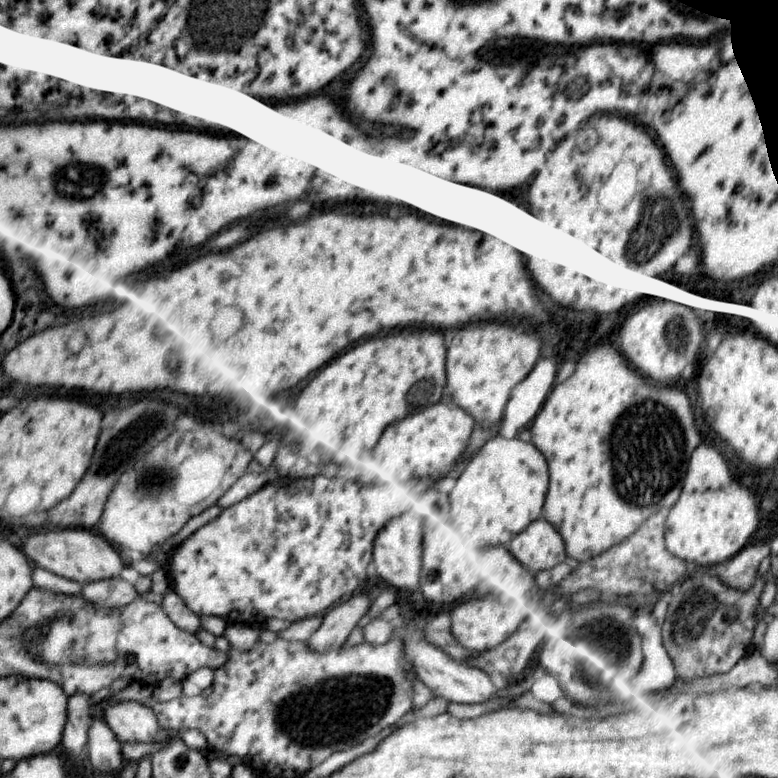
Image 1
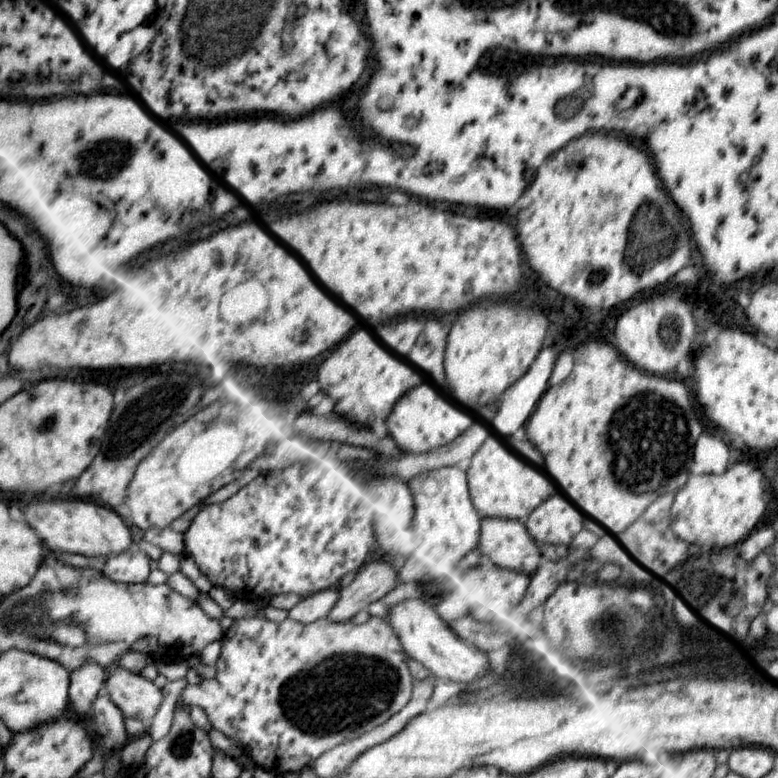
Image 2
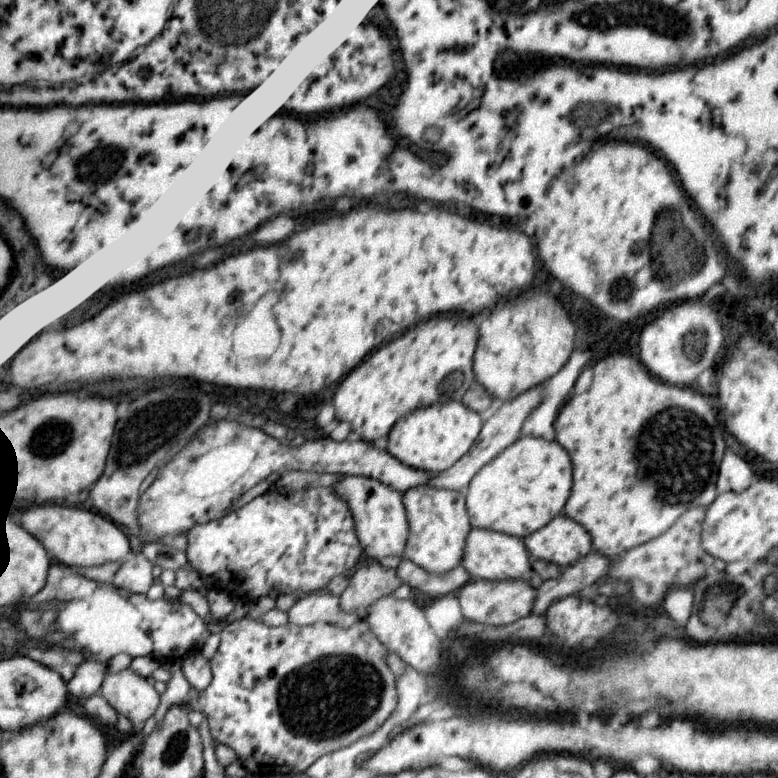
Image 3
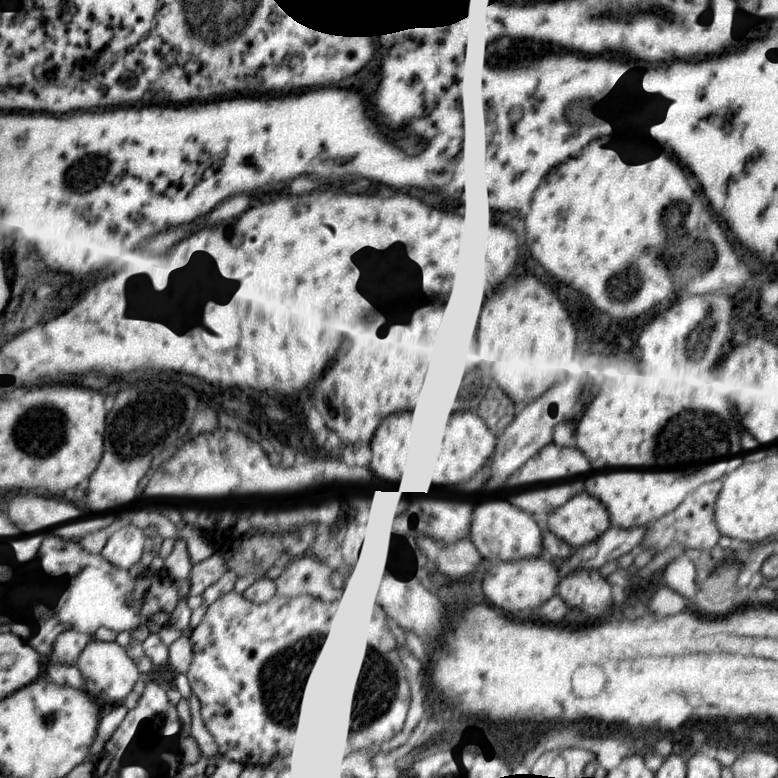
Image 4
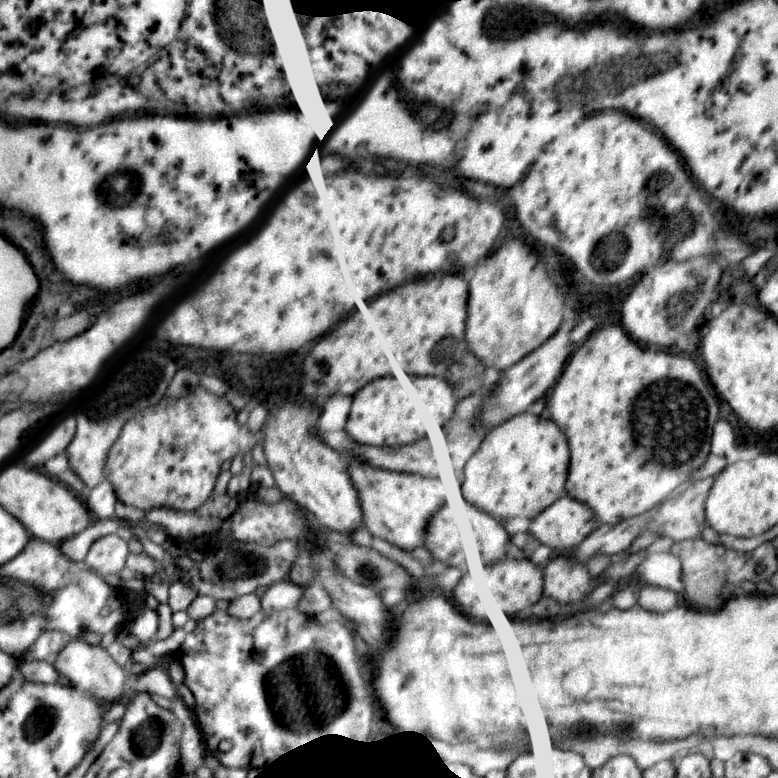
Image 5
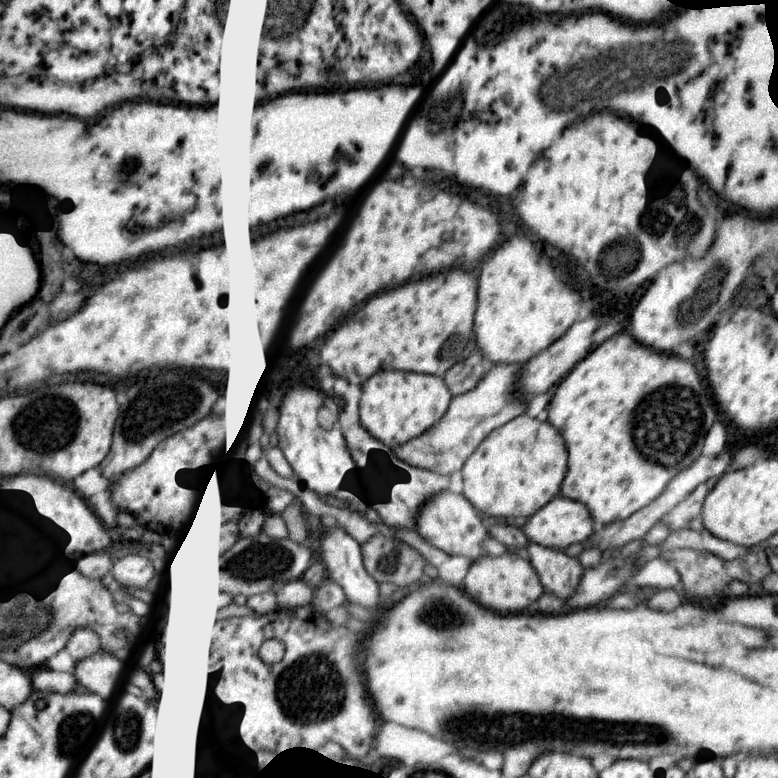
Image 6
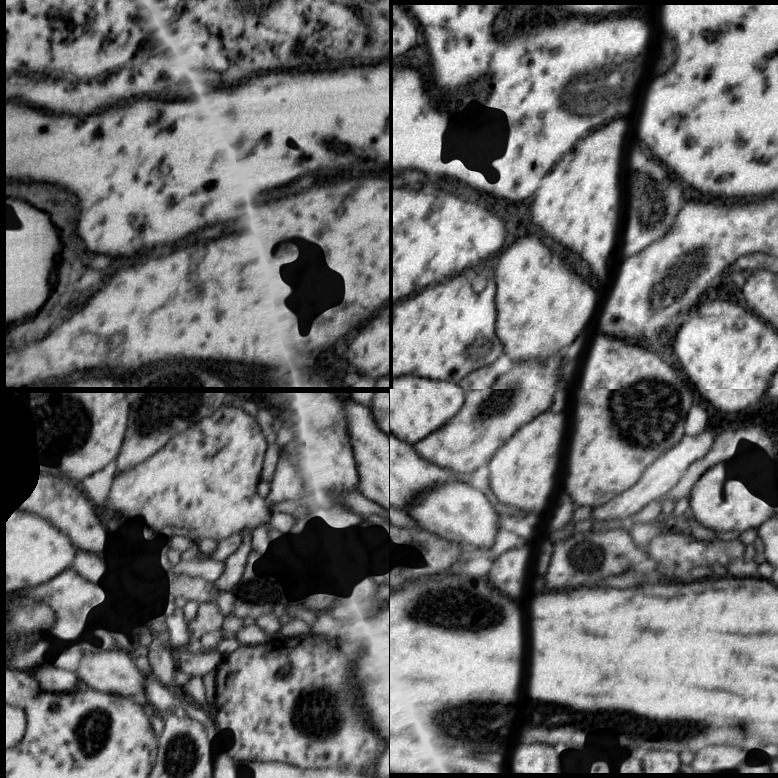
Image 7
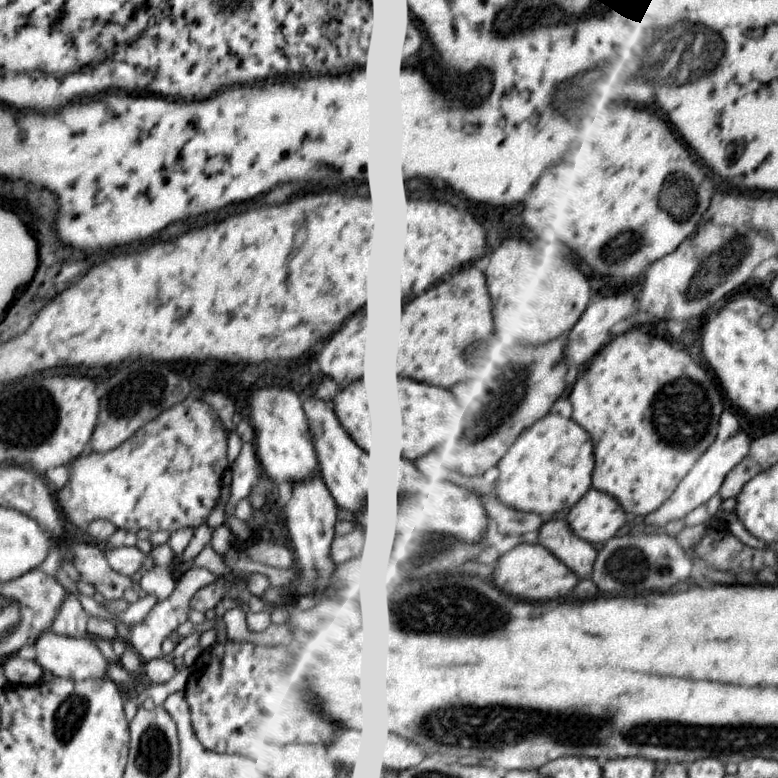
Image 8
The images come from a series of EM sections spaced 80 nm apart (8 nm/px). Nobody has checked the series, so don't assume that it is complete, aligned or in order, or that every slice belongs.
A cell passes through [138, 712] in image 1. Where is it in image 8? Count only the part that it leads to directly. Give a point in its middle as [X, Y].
[63, 656]

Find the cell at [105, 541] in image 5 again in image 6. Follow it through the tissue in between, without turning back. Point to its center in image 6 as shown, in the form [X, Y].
[134, 571]

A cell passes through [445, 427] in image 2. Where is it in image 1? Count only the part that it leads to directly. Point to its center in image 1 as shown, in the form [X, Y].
[428, 443]

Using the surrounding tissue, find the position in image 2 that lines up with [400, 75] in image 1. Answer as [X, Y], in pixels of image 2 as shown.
[393, 94]

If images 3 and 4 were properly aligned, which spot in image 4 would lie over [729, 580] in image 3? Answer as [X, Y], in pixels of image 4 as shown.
[734, 557]

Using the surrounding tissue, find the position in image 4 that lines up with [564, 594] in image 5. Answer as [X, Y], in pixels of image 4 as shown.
[580, 590]

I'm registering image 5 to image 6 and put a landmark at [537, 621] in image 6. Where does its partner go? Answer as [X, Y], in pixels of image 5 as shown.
[538, 620]

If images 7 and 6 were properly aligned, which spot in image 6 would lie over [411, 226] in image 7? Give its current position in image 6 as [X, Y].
[392, 218]

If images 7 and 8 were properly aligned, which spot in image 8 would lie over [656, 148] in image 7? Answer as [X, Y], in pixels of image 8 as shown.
[695, 149]

